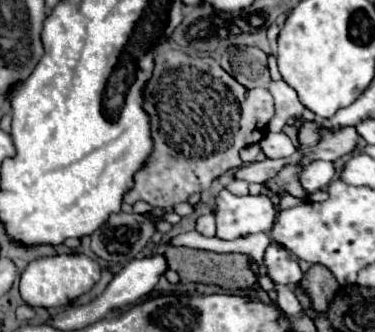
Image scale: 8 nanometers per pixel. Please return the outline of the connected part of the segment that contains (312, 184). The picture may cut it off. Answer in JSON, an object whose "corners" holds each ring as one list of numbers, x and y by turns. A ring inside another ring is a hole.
{"corners":[[314,161,310,165,304,167,302,171,302,185,306,185,306,189,310,193,326,187,336,175,334,163,332,161]]}

